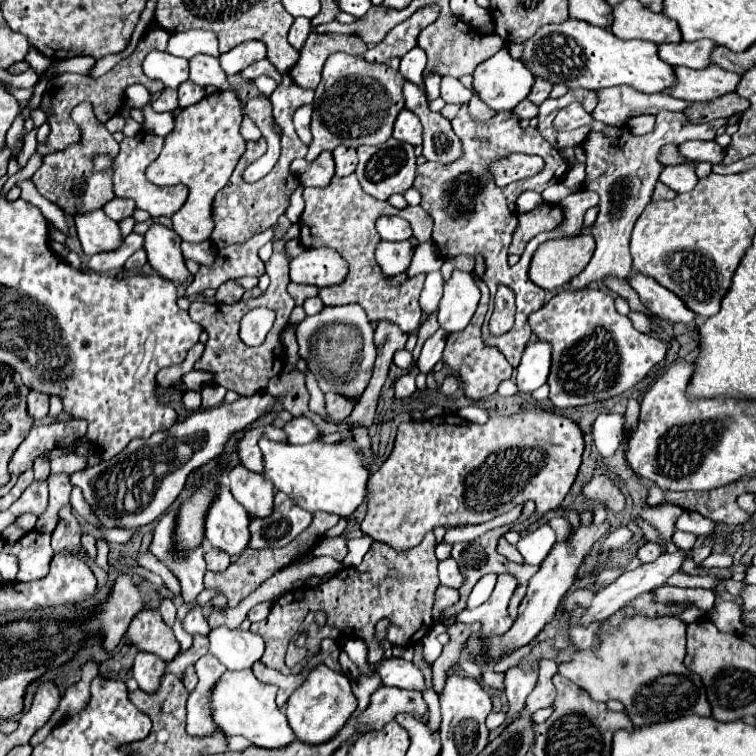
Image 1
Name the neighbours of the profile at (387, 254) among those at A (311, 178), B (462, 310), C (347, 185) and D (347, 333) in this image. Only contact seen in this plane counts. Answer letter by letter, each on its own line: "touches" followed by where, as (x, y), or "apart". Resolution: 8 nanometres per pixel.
A: apart
B: apart
C: touches (377, 261)
D: apart

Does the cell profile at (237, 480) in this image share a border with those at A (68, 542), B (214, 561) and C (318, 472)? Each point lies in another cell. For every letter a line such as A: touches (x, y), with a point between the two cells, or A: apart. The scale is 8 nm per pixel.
A: apart
B: apart
C: touches (270, 481)

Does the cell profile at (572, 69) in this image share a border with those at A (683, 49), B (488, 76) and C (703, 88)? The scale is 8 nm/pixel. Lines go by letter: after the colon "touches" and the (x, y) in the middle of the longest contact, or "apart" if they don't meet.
A: touches (663, 59)
B: touches (528, 68)
C: touches (676, 79)

